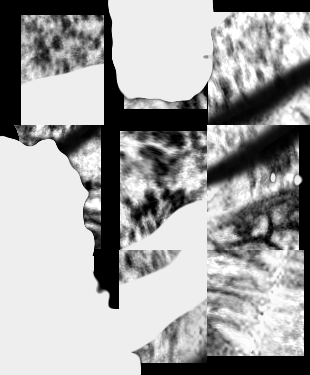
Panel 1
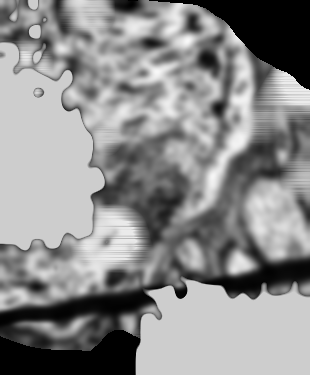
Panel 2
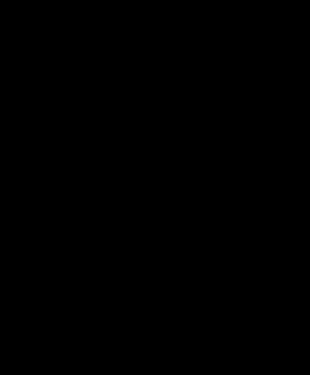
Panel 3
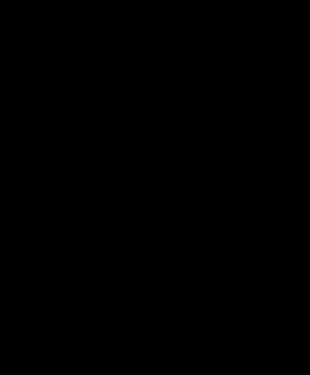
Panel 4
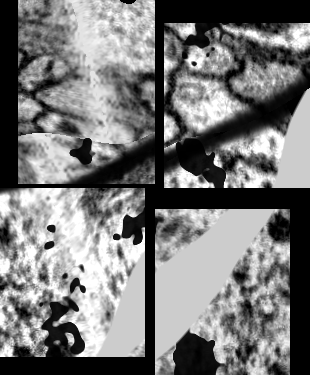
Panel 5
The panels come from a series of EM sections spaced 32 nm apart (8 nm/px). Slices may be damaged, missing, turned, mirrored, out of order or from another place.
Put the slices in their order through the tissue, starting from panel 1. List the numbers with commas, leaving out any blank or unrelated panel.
1, 5, 2

